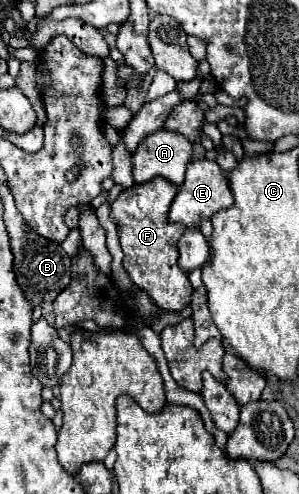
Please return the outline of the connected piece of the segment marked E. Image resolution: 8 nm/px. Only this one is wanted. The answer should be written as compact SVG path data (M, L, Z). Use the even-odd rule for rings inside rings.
M191 159L187 165L187 173L185 173L185 181L179 187L179 193L175 197L175 201L171 203L171 211L169 211L169 219L183 223L185 227L193 225L199 227L199 223L203 219L211 219L213 213L217 213L219 209L227 209L233 205L233 195L229 191L229 181L225 177L225 173L221 173L219 165L215 161L209 159Z

